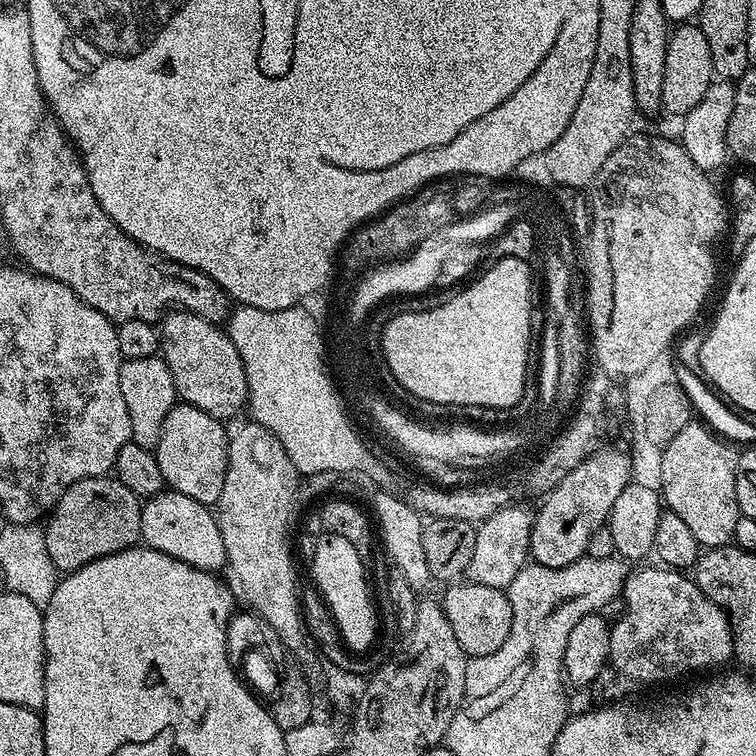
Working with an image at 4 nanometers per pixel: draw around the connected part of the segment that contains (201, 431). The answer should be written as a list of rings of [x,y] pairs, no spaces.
[[[177,402],[170,410],[170,414],[166,414],[166,422],[162,422],[162,434],[158,438],[158,446],[154,451],[158,470],[162,470],[162,478],[171,491],[186,494],[186,498],[194,498],[194,502],[202,502],[209,506],[218,504],[222,484],[226,479],[230,437],[228,432],[224,433],[224,428],[225,425],[215,420],[210,414],[183,402]]]

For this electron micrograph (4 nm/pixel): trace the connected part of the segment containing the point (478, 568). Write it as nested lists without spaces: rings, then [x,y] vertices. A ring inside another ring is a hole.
[[[513,502],[475,525],[474,554],[466,573],[467,583],[507,590],[510,582],[514,582],[525,564],[529,563],[533,519],[531,511],[527,512],[519,502]]]

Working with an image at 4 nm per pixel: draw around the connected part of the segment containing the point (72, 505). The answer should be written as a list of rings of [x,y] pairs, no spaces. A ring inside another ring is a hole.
[[[115,475],[74,482],[52,508],[46,522],[44,534],[50,559],[61,573],[67,574],[98,557],[137,545],[141,534],[142,508],[141,497],[127,489]]]

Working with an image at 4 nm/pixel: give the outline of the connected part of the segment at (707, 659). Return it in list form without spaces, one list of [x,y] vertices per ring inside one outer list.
[[[663,566],[640,568],[627,573],[622,584],[624,610],[619,620],[611,625],[610,654],[611,667],[617,668],[625,681],[637,680],[640,684],[660,684],[663,680],[676,680],[687,672],[700,672],[703,668],[716,670],[719,664],[733,659],[732,622],[727,612],[718,607],[702,590],[698,590],[695,579],[688,580],[683,571]]]

